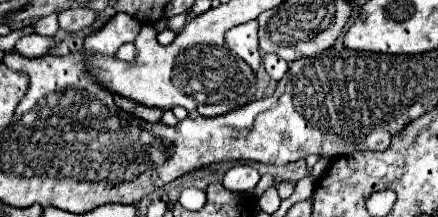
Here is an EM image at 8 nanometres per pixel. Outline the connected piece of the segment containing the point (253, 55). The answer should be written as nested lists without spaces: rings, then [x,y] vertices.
[[[249,20],[245,24],[231,28],[225,34],[227,48],[233,54],[237,54],[239,58],[243,58],[251,66],[253,72],[257,72],[261,66],[261,54],[259,54],[259,46],[257,46],[257,30],[259,30],[257,20]]]

